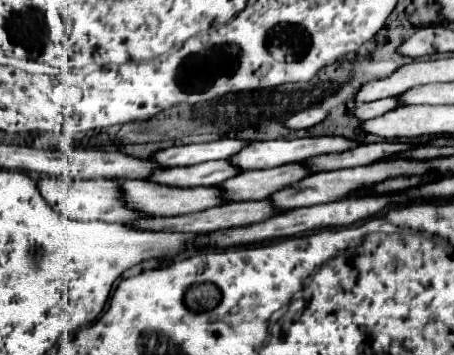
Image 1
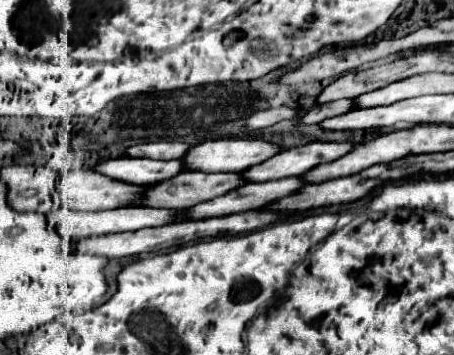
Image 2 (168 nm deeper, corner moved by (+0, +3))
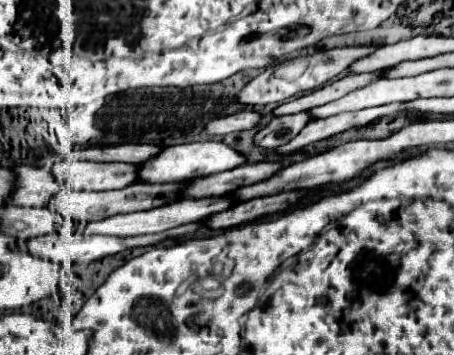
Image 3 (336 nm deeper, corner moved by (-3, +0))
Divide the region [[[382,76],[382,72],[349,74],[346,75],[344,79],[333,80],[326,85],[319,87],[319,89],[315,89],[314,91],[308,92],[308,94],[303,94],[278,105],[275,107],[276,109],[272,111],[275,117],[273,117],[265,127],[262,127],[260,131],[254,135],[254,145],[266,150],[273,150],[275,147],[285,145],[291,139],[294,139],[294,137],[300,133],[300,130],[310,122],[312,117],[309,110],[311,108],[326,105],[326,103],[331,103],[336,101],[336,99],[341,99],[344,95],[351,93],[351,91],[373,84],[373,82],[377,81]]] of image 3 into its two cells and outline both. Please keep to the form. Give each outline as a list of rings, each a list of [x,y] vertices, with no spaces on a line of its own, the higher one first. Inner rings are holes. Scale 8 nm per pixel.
[[[382,72],[349,74],[344,79],[333,80],[319,89],[295,97],[281,105],[275,107],[272,111],[275,117],[299,113],[302,111],[309,112],[313,107],[326,105],[341,99],[351,91],[358,90],[360,87],[369,86],[383,76]]]
[[[306,111],[273,117],[254,135],[254,145],[266,150],[273,150],[275,147],[285,145],[300,133],[300,130],[310,122],[311,118],[310,112]]]

